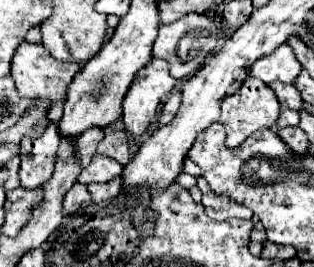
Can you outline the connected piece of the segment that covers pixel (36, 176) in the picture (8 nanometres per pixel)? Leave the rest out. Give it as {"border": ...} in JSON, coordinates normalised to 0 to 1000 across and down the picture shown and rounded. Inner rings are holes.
{"border":[[[150,457],[143,494],[124,517],[80,509],[67,524],[67,629],[61,667],[73,704],[118,704],[137,697],[162,652],[169,622],[182,607],[182,554],[188,554],[188,487],[175,457]]]}

